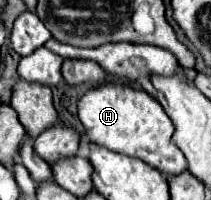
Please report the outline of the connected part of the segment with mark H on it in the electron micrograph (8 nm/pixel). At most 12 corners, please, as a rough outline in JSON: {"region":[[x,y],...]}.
{"region":[[102,84],[78,100],[90,142],[164,176],[186,158],[148,92]]}

